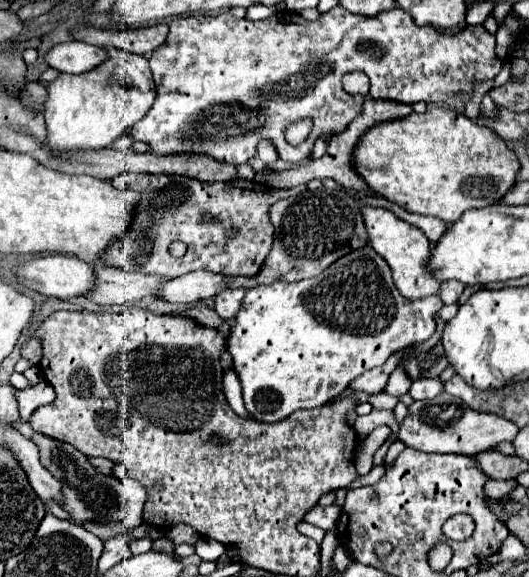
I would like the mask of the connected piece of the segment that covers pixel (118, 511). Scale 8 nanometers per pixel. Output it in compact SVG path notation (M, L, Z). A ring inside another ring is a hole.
M35 433L33 441L39 447L41 463L45 465L45 469L61 479L63 495L65 495L63 509L69 511L77 523L83 523L83 521L95 521L95 523L123 521L127 527L137 527L143 523L143 505L147 501L147 489L139 481L135 481L135 479L121 481L117 477L101 475L89 463L89 459L83 453L79 453L73 445L43 437L39 433Z

